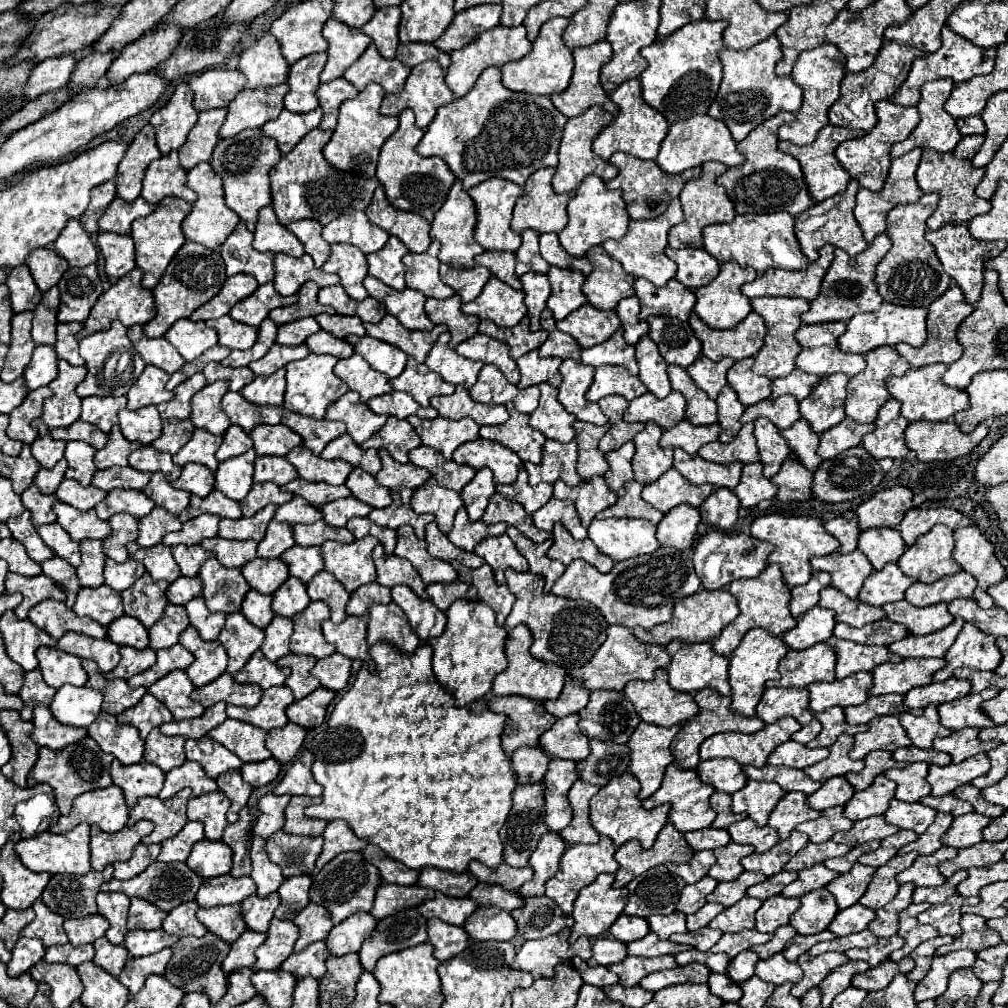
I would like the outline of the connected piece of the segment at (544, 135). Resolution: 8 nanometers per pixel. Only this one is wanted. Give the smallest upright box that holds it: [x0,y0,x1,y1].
[418,67,566,189]

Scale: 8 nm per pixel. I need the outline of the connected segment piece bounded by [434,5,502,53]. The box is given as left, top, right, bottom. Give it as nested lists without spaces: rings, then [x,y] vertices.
[[[476,5],[466,11],[460,11],[454,21],[450,23],[448,31],[434,41],[434,45],[442,51],[454,51],[460,47],[466,47],[470,41],[474,41],[480,33],[486,29],[500,25],[502,7],[500,5]]]

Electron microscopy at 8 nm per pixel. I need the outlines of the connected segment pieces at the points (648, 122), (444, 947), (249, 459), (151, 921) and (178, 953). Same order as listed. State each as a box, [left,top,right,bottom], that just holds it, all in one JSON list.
[[592,79,670,159],[428,919,470,961],[214,449,256,501],[128,897,166,929],[164,933,230,1005]]

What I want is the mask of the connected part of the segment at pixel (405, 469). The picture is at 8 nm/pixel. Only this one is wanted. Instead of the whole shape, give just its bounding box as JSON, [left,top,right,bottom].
[376,449,430,503]

